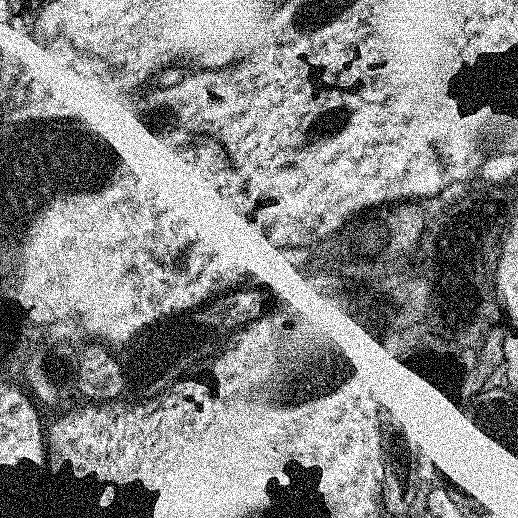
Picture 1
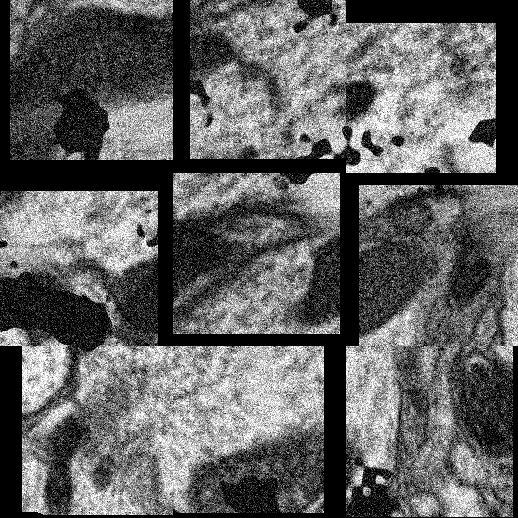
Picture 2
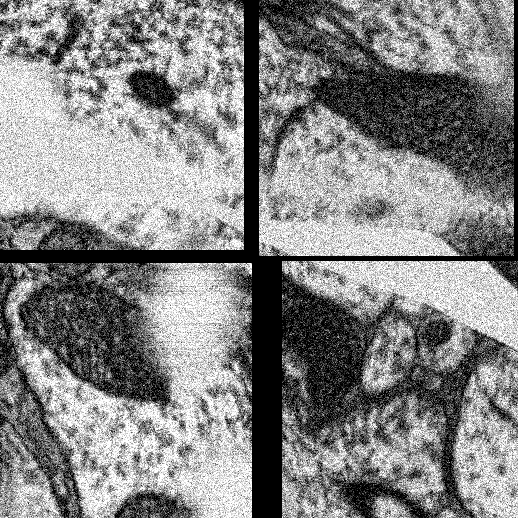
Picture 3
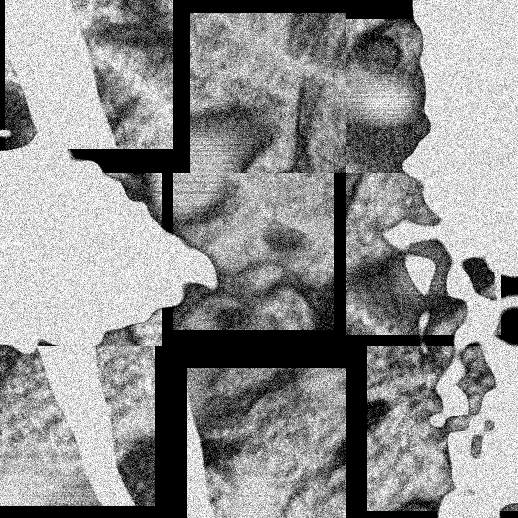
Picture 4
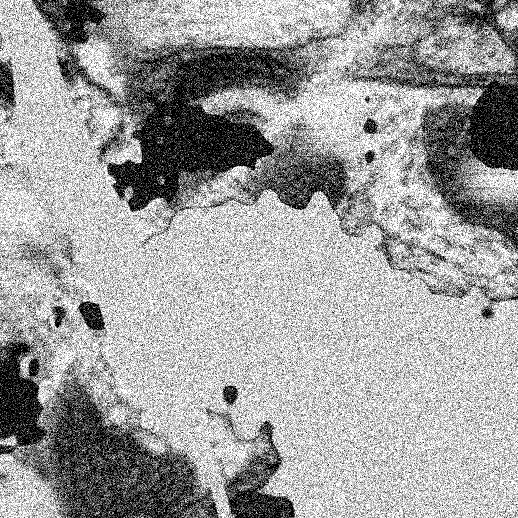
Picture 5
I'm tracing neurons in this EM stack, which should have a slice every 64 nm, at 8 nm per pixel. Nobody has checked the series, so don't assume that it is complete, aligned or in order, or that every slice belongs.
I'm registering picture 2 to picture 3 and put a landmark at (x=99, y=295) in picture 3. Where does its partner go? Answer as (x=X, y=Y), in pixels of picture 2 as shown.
(x=381, y=248)

